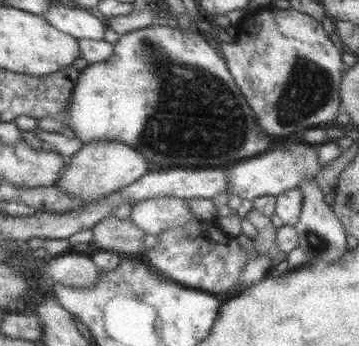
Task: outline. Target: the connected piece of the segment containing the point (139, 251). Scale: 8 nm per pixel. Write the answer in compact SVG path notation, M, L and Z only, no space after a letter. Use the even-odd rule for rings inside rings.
M113 215L101 220L92 231L92 241L103 250L136 256L144 256L148 250L143 241L146 232L132 219L123 220Z

